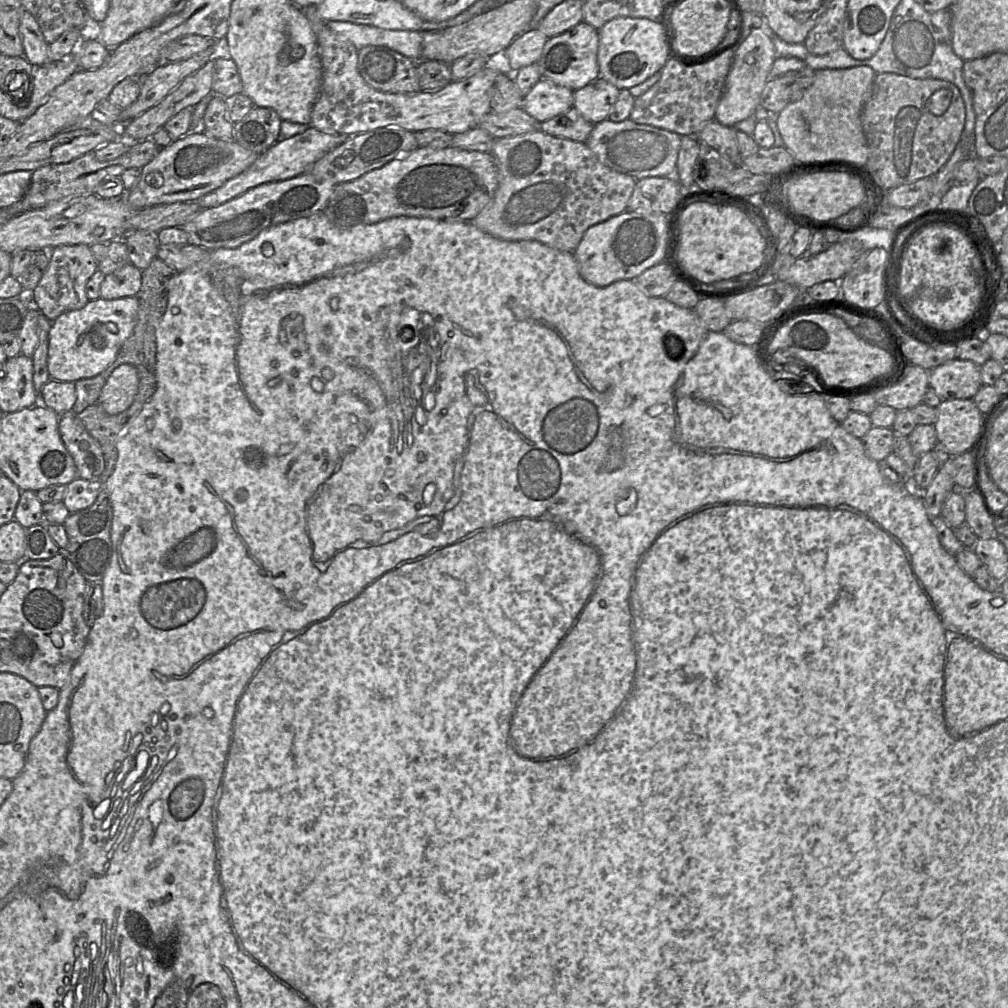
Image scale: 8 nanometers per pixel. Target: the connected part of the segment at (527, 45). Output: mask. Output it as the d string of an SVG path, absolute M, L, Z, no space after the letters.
M538 28L528 29L512 40L504 50L512 71L515 73L522 67L537 63L547 40L548 37Z

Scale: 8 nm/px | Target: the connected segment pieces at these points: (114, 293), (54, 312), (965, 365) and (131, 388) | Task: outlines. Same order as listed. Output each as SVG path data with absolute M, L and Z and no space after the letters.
M127 264L105 276L100 288L100 298L115 300L136 296L142 286L142 271Z
M85 244L63 245L51 250L51 260L37 287L31 293L33 305L51 322L65 312L82 309L90 301L86 285L98 270L91 248Z
M955 358L929 371L929 387L942 400L973 399L983 386L981 366Z
M122 364L107 379L97 403L107 414L118 415L132 405L138 389L139 378L136 368Z

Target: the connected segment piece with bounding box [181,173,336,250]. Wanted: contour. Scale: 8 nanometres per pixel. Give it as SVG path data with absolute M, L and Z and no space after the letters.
M310 173L264 183L219 206L201 210L181 228L185 230L189 243L193 245L208 250L237 248L252 240L267 227L324 211L335 186L317 180Z

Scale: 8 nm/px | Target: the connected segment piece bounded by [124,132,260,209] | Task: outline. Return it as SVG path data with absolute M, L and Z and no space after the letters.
M189 132L162 148L142 169L139 183L125 195L133 209L175 202L195 201L222 186L226 181L248 169L260 154L244 148L233 140L213 138L205 132Z

